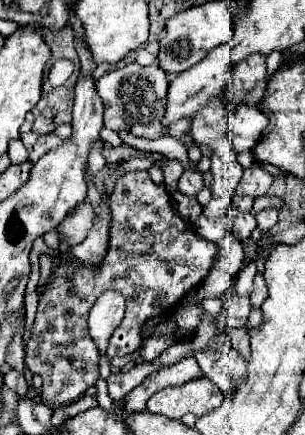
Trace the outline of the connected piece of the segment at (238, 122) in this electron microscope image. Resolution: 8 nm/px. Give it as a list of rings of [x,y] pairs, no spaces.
[[[240,104],[230,116],[228,116],[228,136],[232,140],[232,146],[236,152],[252,150],[256,146],[256,140],[260,140],[262,130],[268,126],[268,118],[252,106]]]

